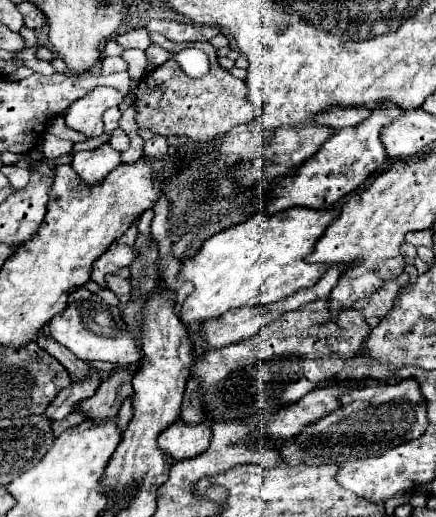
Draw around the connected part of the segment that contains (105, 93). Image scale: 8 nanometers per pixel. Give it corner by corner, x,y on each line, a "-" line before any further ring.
98,87
90,93
86,93
86,97
74,101
74,105
70,105
70,109
66,109
66,125
86,137
98,137
104,133
104,121
102,115
108,107
116,107
120,105
124,99
124,95
120,95
120,91
112,89
112,87

